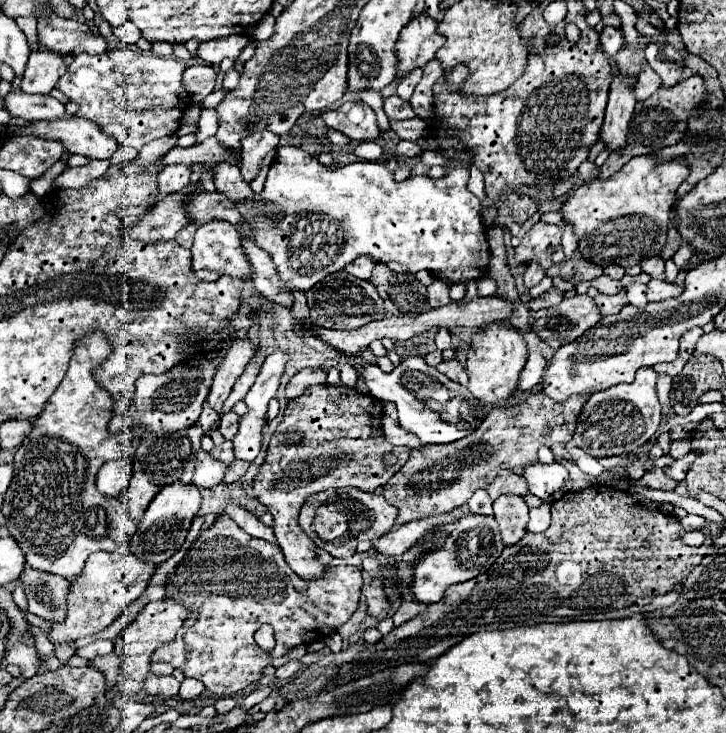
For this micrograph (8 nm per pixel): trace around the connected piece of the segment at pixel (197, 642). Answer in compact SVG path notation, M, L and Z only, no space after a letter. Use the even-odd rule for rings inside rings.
M221 514L207 530L203 530L191 548L185 552L185 558L177 564L175 572L165 584L165 598L177 600L183 606L189 606L191 618L183 622L175 640L157 648L151 656L153 662L167 662L173 668L179 668L185 676L201 680L209 692L217 696L235 696L247 686L263 678L263 668L271 664L273 658L287 654L297 644L309 644L313 640L323 640L333 634L341 624L349 620L355 612L361 596L361 572L351 566L329 566L323 576L305 580L289 570L281 548L275 542L259 540L245 534L227 514ZM261 624L271 624L275 630L275 648L271 652L261 650L253 634Z

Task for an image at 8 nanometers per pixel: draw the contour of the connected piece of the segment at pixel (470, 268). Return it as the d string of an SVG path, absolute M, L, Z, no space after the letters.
M283 146L277 152L275 166L269 168L265 188L255 198L243 202L229 200L221 190L207 192L197 188L185 196L185 214L193 224L205 224L213 218L225 220L237 230L249 228L249 236L263 248L275 262L279 280L289 292L307 292L331 272L341 270L357 256L371 256L385 262L393 272L419 272L429 270L435 276L455 284L471 278L481 278L489 264L489 246L485 226L481 222L481 202L469 188L469 162L449 158L445 164L447 174L433 180L431 176L409 176L405 182L395 182L393 174L383 162L351 162L343 166L323 166L317 158L301 148Z

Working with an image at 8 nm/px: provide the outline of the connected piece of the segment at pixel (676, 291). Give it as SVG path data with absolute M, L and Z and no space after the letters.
M649 280L647 282L647 300L651 300L651 302L677 298L681 292L683 292L683 288L673 282L665 282L665 280Z

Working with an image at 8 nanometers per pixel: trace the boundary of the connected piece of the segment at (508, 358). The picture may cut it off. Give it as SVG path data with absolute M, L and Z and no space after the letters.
M503 324L485 326L473 336L471 348L467 352L465 370L469 374L469 392L483 404L507 404L513 398L513 392L517 390L517 382L521 370L525 368L527 354L529 350L521 332Z

